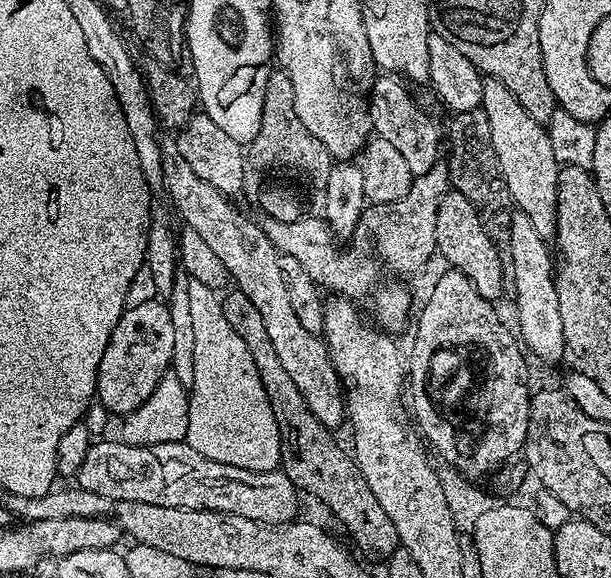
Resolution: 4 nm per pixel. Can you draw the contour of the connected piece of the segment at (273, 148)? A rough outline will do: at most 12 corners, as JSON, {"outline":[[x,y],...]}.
{"outline":[[287,72],[270,73],[248,160],[320,190],[332,154],[296,118]]}

